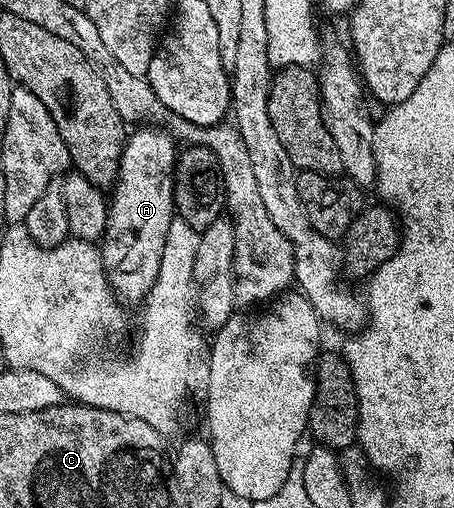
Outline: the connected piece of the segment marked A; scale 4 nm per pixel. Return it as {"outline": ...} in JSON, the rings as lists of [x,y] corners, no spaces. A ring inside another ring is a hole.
{"outline":[[[145,125],[134,131],[137,132],[134,135],[132,132],[125,141],[121,168],[117,171],[117,181],[109,199],[109,224],[105,226],[105,233],[99,240],[99,246],[101,260],[114,296],[118,300],[126,299],[127,302],[137,305],[144,300],[151,285],[155,285],[155,277],[159,277],[159,265],[163,261],[163,245],[167,240],[167,229],[171,229],[171,221],[175,218],[173,168],[177,166],[179,147],[168,130]]]}

